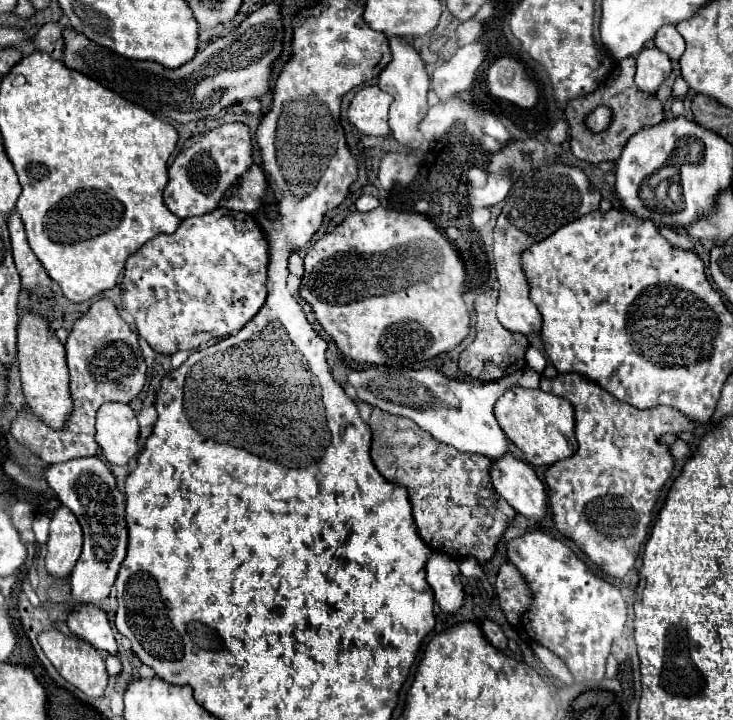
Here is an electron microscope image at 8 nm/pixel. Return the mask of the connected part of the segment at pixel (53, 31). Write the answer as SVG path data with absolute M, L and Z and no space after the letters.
M47 23L39 29L39 33L31 39L35 45L35 51L45 51L53 59L63 59L63 27L59 23Z

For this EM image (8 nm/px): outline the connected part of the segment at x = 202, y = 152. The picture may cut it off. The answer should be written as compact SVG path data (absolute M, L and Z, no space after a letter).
M229 123L187 139L169 167L169 183L165 187L167 209L179 219L205 215L217 209L223 191L227 191L251 163L251 137L243 123Z

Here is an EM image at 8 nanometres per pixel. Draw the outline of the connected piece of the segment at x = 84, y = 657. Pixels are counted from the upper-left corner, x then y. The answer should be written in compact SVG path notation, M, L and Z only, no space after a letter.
M49 629L49 631L39 633L39 645L65 681L69 681L71 685L75 685L77 689L81 689L89 697L101 697L105 693L107 679L109 679L107 669L105 669L105 661L101 657L101 653L95 651L89 643L83 643L77 637L67 637L57 629Z

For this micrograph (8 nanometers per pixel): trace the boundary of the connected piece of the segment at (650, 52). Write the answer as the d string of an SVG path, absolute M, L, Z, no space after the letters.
M645 47L637 55L635 85L641 91L655 93L659 89L659 85L667 79L669 73L671 73L671 59L657 47Z

